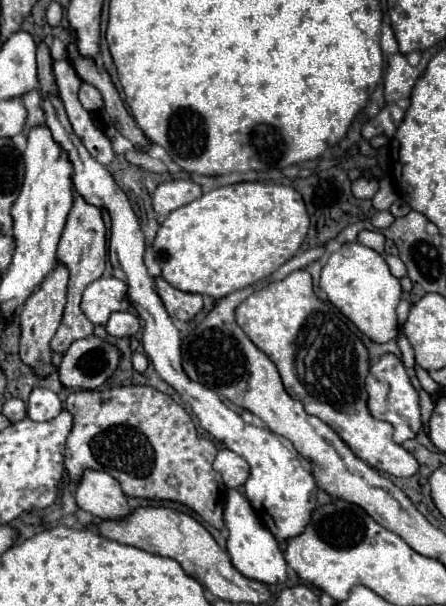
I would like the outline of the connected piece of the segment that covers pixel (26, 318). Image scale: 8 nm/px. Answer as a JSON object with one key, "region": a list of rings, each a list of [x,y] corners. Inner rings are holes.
{"region":[[[57,265],[47,279],[33,291],[33,295],[25,301],[19,317],[21,317],[21,345],[19,345],[19,357],[25,365],[29,365],[37,377],[49,377],[51,373],[57,371],[57,367],[51,363],[51,339],[61,325],[63,309],[67,303],[67,279],[69,273],[63,265]]]}

